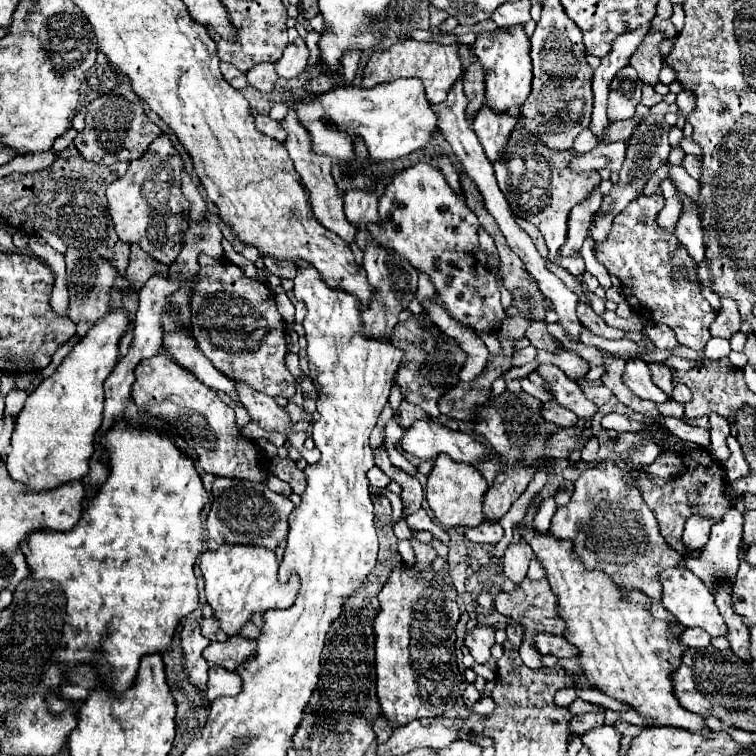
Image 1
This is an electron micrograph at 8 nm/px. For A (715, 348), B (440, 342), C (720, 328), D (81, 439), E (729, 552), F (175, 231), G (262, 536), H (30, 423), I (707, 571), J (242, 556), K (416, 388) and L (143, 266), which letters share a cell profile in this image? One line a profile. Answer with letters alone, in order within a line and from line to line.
A
B K
C
D H
E I
F
G
J
L

